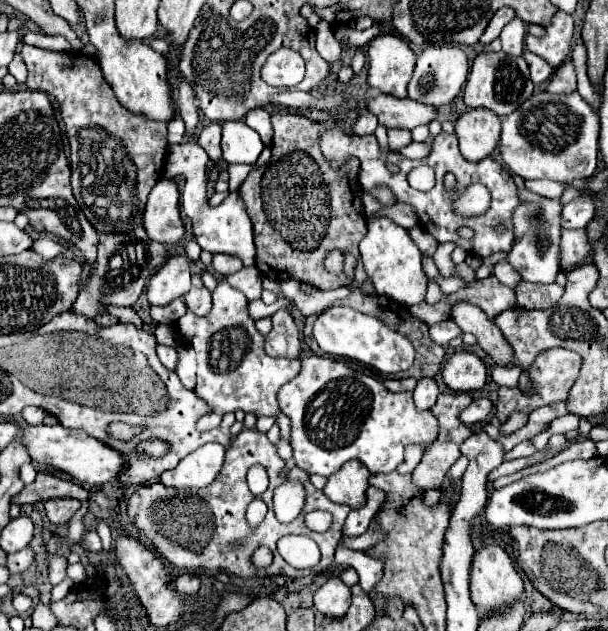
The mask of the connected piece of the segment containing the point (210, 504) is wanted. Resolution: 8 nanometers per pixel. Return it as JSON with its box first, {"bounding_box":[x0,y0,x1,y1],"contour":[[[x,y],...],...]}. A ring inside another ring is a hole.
{"bounding_box":[127,428,351,578],"contour":[[[243,428],[241,434],[231,440],[227,454],[225,454],[225,464],[221,468],[221,474],[211,482],[211,486],[207,486],[205,490],[193,490],[193,488],[173,490],[173,488],[165,488],[165,484],[161,484],[161,482],[153,482],[153,484],[147,482],[147,484],[139,486],[135,490],[135,494],[129,498],[127,514],[129,514],[131,522],[137,526],[139,538],[153,552],[157,552],[157,556],[167,560],[177,570],[187,570],[187,572],[213,570],[213,572],[235,574],[241,578],[269,578],[269,576],[279,576],[279,574],[285,574],[289,578],[299,578],[299,576],[307,576],[311,572],[321,572],[333,564],[335,546],[339,544],[339,540],[343,536],[341,528],[351,510],[349,510],[349,506],[341,506],[341,504],[335,504],[329,498],[325,498],[325,494],[311,484],[309,474],[295,466],[289,470],[289,478],[297,478],[303,482],[303,486],[307,490],[307,502],[305,502],[303,512],[291,524],[281,524],[275,518],[271,496],[273,496],[273,490],[281,484],[283,466],[285,466],[285,462],[279,458],[277,448],[267,440],[265,434]],[[253,464],[261,464],[269,474],[269,488],[267,488],[267,492],[263,492],[259,496],[269,506],[269,512],[257,530],[251,530],[245,520],[247,504],[255,498],[251,494],[251,490],[247,488],[247,480],[245,480],[247,470]],[[313,510],[325,510],[333,516],[331,528],[327,532],[319,534],[305,526],[305,514],[313,512]],[[285,534],[307,534],[309,538],[313,538],[321,550],[321,562],[311,570],[295,570],[293,566],[289,566],[277,554],[277,540]],[[233,542],[241,542],[241,546],[233,548]],[[259,546],[267,546],[275,556],[273,564],[263,570],[259,570],[251,564],[251,554]]]}

